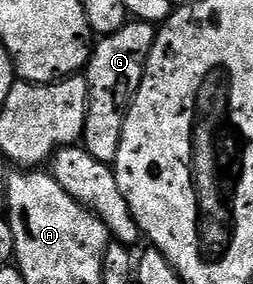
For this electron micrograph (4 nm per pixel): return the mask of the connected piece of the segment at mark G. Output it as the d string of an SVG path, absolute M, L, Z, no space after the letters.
M132 20L122 30L103 37L93 47L88 60L86 79L88 82L88 113L82 137L82 146L98 162L115 165L118 146L122 142L124 115L132 105L132 97L144 76L144 67L150 50L156 41L157 25L141 20Z

